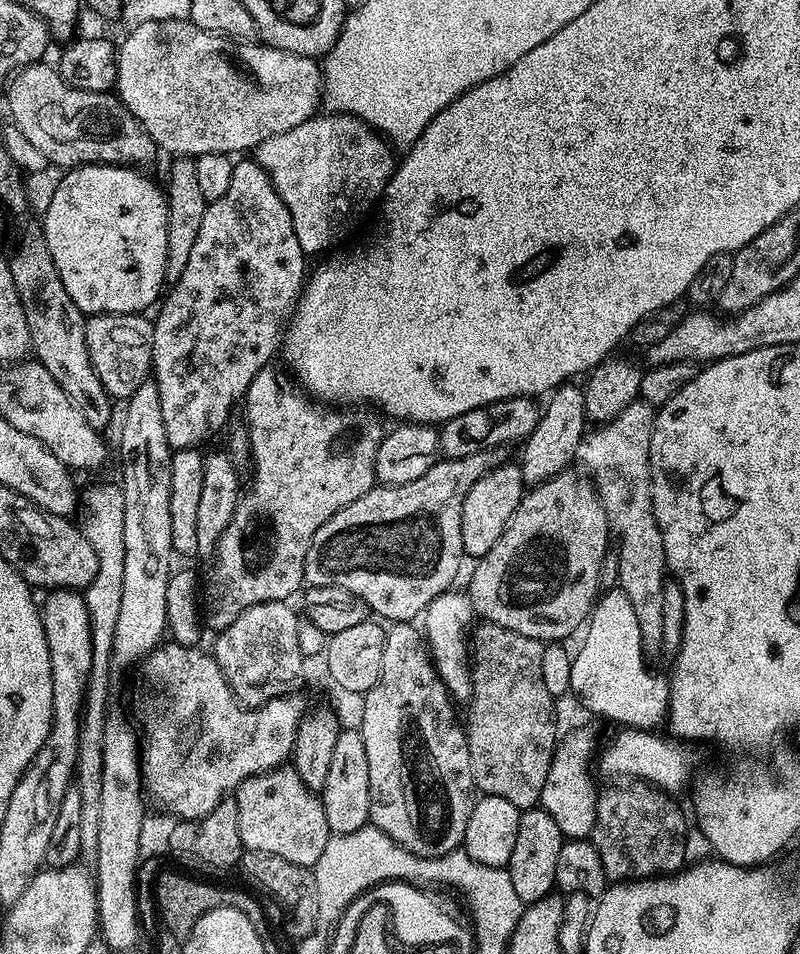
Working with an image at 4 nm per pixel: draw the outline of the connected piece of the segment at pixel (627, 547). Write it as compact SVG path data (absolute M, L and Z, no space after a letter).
M637 399L630 406L622 410L609 424L601 424L600 444L596 440L582 437L578 442L576 460L579 467L590 477L596 485L596 492L600 495L602 506L608 515L608 527L620 539L618 551L620 553L620 578L618 588L630 598L631 605L638 616L638 625L645 649L652 650L664 640L664 576L666 580L666 565L664 563L664 547L662 534L656 525L654 510L652 509L652 468L648 464L650 458L650 438L652 437L652 422L654 408L651 404Z

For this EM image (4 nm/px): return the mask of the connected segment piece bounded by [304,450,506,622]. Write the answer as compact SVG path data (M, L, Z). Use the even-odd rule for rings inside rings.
M493 450L470 454L470 458L458 458L457 460L440 458L437 459L434 466L430 466L430 470L426 470L426 474L422 474L422 478L414 478L414 482L374 486L366 494L362 494L362 498L358 498L358 502L350 502L350 506L338 510L338 514L334 514L334 518L330 518L330 522L326 522L320 527L318 534L314 534L314 538L310 542L310 550L306 554L304 584L313 588L318 586L342 586L342 590L350 590L350 594L358 594L358 598L362 598L362 602L366 602L368 609L375 613L377 617L385 616L385 618L380 617L385 621L415 621L428 609L431 600L438 598L455 585L452 583L455 582L456 575L460 572L460 560L465 559L464 547L462 546L462 502L466 502L466 494L470 494L470 486L474 486L474 482L478 482L478 478L482 478L490 468L497 468L499 464L505 463L506 456L503 456L504 454L503 451Z

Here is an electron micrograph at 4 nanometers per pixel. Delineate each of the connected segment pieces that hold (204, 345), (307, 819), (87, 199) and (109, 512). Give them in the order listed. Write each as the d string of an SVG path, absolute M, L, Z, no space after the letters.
M244 158L244 161L234 163L234 175L230 177L230 190L222 194L222 198L209 203L206 214L202 218L202 226L198 229L198 238L194 238L194 246L190 249L190 258L186 261L186 270L167 289L162 303L159 305L160 313L154 316L152 329L154 330L154 346L152 347L152 371L151 379L158 386L158 398L162 401L162 422L166 426L166 438L168 447L173 450L182 448L196 448L203 440L211 438L215 432L223 433L230 418L232 407L243 401L250 382L262 369L273 363L272 355L277 355L282 344L282 333L286 328L286 321L290 313L295 309L296 302L306 283L306 271L304 272L304 260L306 253L302 246L298 246L298 234L294 234L294 226L290 218L290 210L282 202L278 190L272 179L262 170L255 159Z
M291 766L272 768L246 778L236 787L238 802L238 830L247 850L262 850L278 854L286 862L312 868L322 858L329 838L323 799L311 792Z
M82 164L79 168L70 168L56 184L52 197L48 200L48 209L44 212L44 229L42 235L44 244L48 247L50 258L54 258L54 266L58 270L58 278L62 278L62 286L66 286L66 294L81 312L85 314L99 314L102 312L135 312L143 313L152 303L155 305L161 299L162 289L166 284L164 271L166 270L166 226L168 225L168 201L163 187L160 188L148 176L143 176L141 169L136 166L122 164Z
M96 484L90 487L82 494L82 508L86 510L86 518L82 523L82 531L87 541L95 548L98 554L98 574L95 575L85 589L84 597L87 602L87 610L91 618L92 628L92 660L91 672L88 675L88 682L85 688L84 711L81 712L80 734L79 734L79 757L76 764L84 764L84 756L88 756L88 752L84 752L84 740L88 740L88 714L92 712L92 696L96 696L96 700L100 700L100 729L105 730L108 721L108 705L110 702L110 670L112 671L112 648L114 628L117 626L118 611L121 610L122 600L122 579L125 578L125 494L123 487L119 484Z

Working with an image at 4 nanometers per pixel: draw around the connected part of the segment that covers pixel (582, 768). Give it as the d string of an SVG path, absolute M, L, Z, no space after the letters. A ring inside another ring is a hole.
M576 728L573 732L563 733L562 739L557 743L556 753L552 759L550 766L550 774L548 775L548 784L542 786L542 798L539 807L546 810L546 814L550 814L550 818L554 818L554 822L558 822L558 830L562 830L562 834L569 840L583 840L591 837L594 830L594 822L596 821L596 798L598 795L597 785L592 785L592 772L594 776L594 757L598 752L598 743L596 744L596 736L588 728Z

